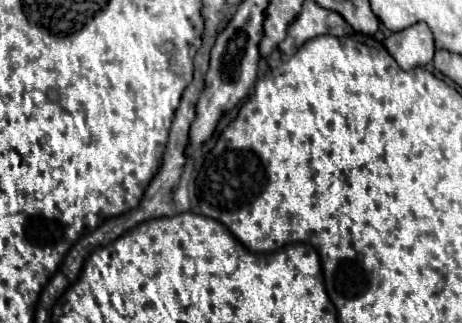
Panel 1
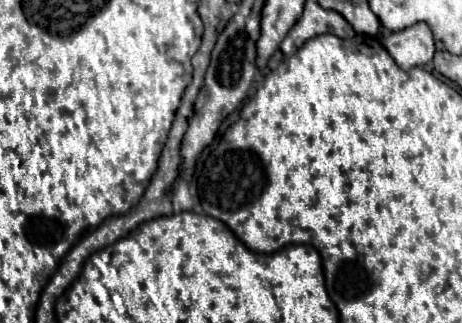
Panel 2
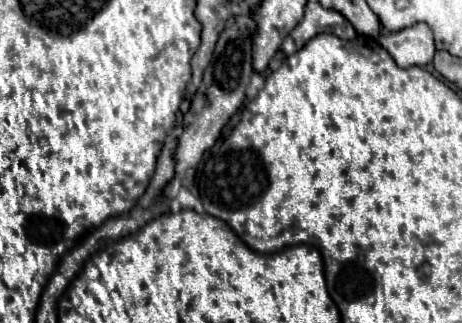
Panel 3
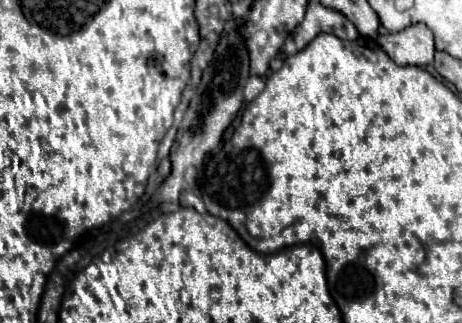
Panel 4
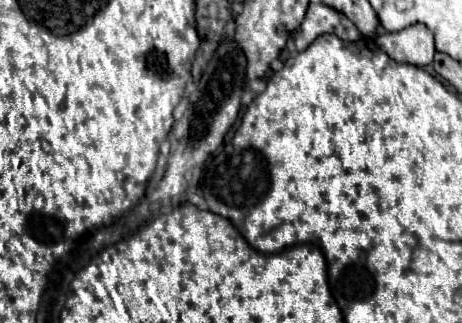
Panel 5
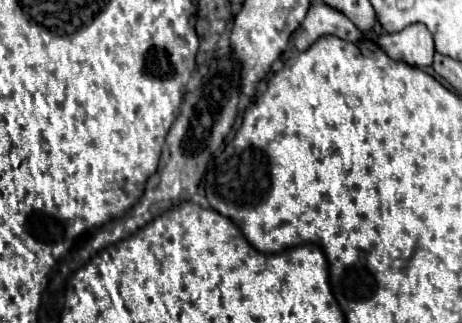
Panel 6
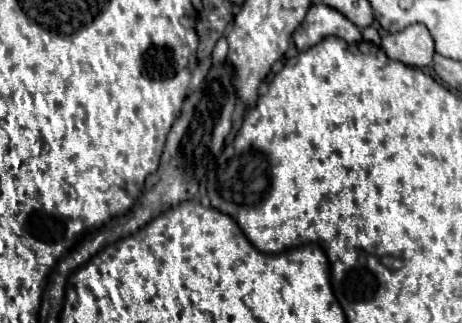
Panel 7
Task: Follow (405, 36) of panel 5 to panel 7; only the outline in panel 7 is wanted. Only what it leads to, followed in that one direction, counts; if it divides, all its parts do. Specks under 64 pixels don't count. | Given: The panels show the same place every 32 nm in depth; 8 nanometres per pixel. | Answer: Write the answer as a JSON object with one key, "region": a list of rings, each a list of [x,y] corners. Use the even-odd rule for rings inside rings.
{"region":[[[412,24],[402,32],[384,36],[380,48],[388,58],[416,68],[430,66],[434,56],[434,40],[424,24]]]}

